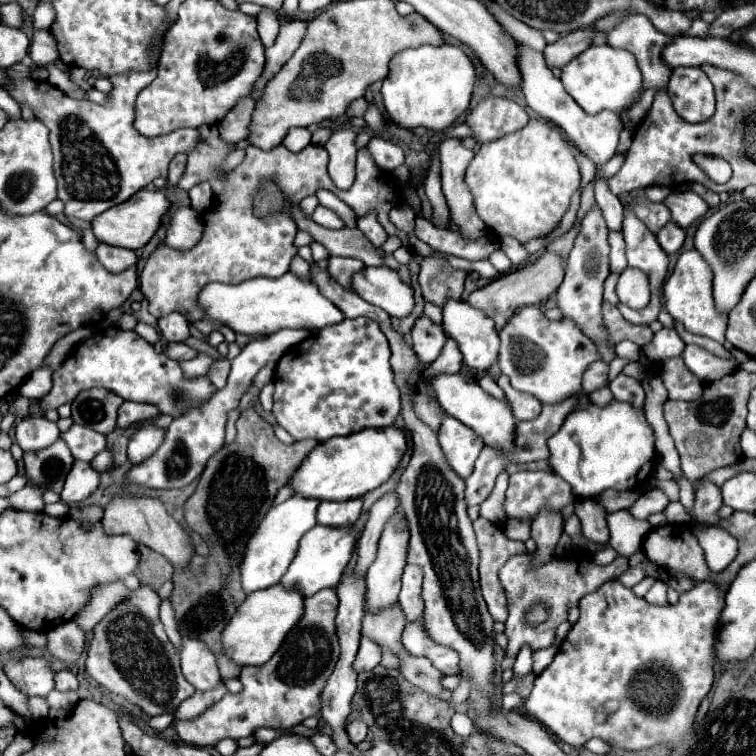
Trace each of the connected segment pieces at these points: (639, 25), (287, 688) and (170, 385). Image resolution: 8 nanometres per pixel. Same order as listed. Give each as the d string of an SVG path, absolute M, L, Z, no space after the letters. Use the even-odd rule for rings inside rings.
M628 15L624 17L618 25L614 25L610 31L604 33L606 43L618 49L628 49L634 53L638 67L642 73L642 89L656 89L656 91L664 91L668 87L668 79L670 79L670 67L660 59L660 53L664 49L664 41L668 41L668 35L660 35L656 31L656 27L650 23L650 19L646 15Z
M332 587L322 589L322 591L314 593L312 597L306 597L304 599L304 615L300 617L296 627L288 633L288 639L284 639L284 643L272 655L272 659L260 667L242 667L242 673L238 679L242 681L244 691L240 695L222 697L216 705L212 705L208 711L204 711L194 721L180 721L176 725L178 737L188 745L214 747L218 741L222 741L226 737L242 739L242 737L252 735L260 727L284 727L286 729L286 727L294 727L294 725L302 723L306 717L318 715L320 693L322 693L322 689L338 661L338 655L340 655L340 645L338 645L336 625L334 625L336 611L338 611L338 597L336 597L336 589L332 589Z
M118 327L98 331L90 339L82 341L62 367L54 371L54 385L40 405L44 411L50 407L58 409L64 403L72 403L74 397L88 387L104 387L126 401L156 405L162 415L170 415L174 419L188 409L204 405L218 391L206 375L186 379L176 361L160 357L148 341L136 335L136 331L124 331Z

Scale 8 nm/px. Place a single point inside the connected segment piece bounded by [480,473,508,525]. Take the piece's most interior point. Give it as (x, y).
(492, 509)

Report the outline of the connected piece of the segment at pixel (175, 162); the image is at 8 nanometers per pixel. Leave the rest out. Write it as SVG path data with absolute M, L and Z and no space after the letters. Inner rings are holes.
M178 153L172 159L170 169L168 169L168 181L170 181L170 185L178 185L180 177L184 175L184 171L186 171L186 155L184 153Z

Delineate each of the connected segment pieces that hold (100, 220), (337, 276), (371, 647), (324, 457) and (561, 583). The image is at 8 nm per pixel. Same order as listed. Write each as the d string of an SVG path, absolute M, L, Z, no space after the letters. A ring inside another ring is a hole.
M142 189L140 193L136 193L136 197L130 197L128 201L124 201L124 205L116 205L116 209L108 209L100 217L94 217L92 233L98 239L98 243L136 251L152 239L152 235L156 233L156 229L160 225L162 215L168 211L168 207L170 207L170 203L164 193Z
M330 257L328 259L328 273L330 277L340 283L344 289L352 291L352 275L358 273L364 265L356 259L348 259L348 257Z
M362 637L358 655L356 655L354 663L352 663L352 669L354 669L356 673L370 671L372 667L376 667L376 665L380 663L380 657L382 657L382 649L380 649L374 641L368 641L366 637Z
M364 429L352 437L332 437L310 451L310 455L290 475L288 487L302 497L320 501L348 501L382 485L406 451L406 435L396 429Z
M524 551L524 553L518 553L514 557L508 559L508 563L500 569L500 581L506 589L506 597L508 597L508 621L506 621L506 629L504 629L504 635L508 637L508 647L506 647L506 653L510 657L516 657L518 649L528 643L534 651L536 649L542 649L542 647L550 647L552 645L552 639L556 635L556 627L566 621L568 617L568 609L578 605L578 601L596 591L600 585L604 585L606 581L612 581L616 579L618 575L622 575L626 569L628 569L628 559L618 555L610 565L596 565L592 561L592 557L584 551L572 551L564 557L554 557L552 561L532 569L532 559L534 555ZM538 603L544 603L546 609L548 609L548 619L540 625L530 625L526 621L526 613L538 605Z

